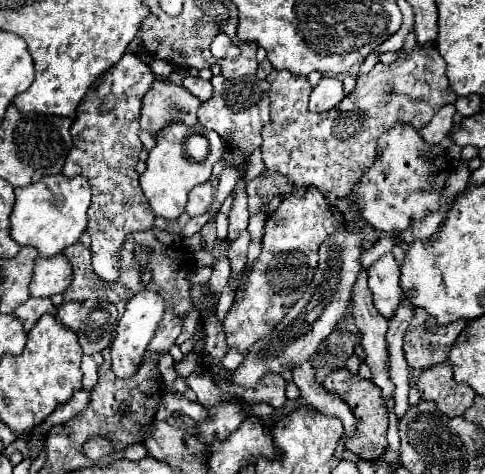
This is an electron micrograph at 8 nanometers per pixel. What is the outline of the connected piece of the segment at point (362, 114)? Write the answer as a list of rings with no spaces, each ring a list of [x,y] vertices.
[[[416,44],[412,52],[398,50],[398,58],[392,64],[378,62],[366,76],[360,76],[356,88],[330,112],[310,112],[308,101],[313,89],[306,76],[298,76],[288,70],[272,70],[266,78],[270,82],[270,122],[262,128],[262,156],[268,170],[288,176],[298,188],[316,186],[322,194],[332,192],[338,198],[346,198],[352,192],[354,182],[366,168],[366,140],[374,142],[384,130],[396,122],[408,122],[416,130],[422,130],[432,116],[446,104],[456,102],[456,92],[446,78],[446,64],[434,44]]]

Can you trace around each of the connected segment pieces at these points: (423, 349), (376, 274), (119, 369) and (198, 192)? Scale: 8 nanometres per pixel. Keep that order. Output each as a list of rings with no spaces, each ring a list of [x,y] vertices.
[[[414,310],[410,326],[404,334],[404,356],[412,370],[426,370],[448,360],[448,352],[456,336],[464,330],[466,320],[458,320],[446,326],[434,322],[426,310]]]
[[[392,252],[384,254],[368,268],[368,286],[374,294],[374,306],[378,308],[378,312],[390,318],[402,300],[400,268]]]
[[[142,290],[130,298],[130,302],[126,304],[126,312],[118,324],[114,344],[112,344],[112,370],[118,378],[130,378],[136,372],[150,338],[154,336],[154,330],[164,316],[164,310],[166,310],[166,306],[164,306],[162,296],[152,290]]]
[[[210,182],[206,184],[198,184],[196,188],[192,188],[190,192],[190,198],[188,198],[188,204],[186,204],[186,212],[190,216],[198,216],[198,214],[204,214],[214,202],[214,196],[212,196],[212,186]]]

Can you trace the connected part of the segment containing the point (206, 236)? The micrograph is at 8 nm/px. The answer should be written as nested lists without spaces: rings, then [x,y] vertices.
[[[214,220],[212,222],[208,222],[202,230],[202,240],[206,240],[206,250],[212,250],[214,248],[214,240],[216,240],[216,226],[214,226]]]

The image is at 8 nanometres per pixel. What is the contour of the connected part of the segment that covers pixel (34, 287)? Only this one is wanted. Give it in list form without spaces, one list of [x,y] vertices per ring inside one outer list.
[[[50,256],[38,258],[34,264],[34,274],[30,282],[30,294],[38,298],[48,298],[54,294],[62,294],[72,282],[72,268],[66,256]]]

